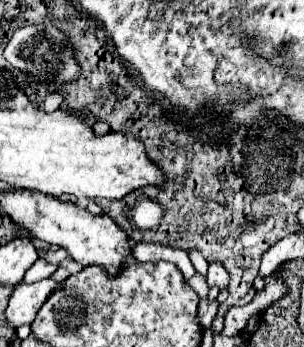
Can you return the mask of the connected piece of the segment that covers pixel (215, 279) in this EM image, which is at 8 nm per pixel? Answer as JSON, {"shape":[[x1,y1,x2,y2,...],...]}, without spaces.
{"shape":[[210,264,208,274,206,274,206,282,208,282,210,288,216,286,220,290,226,290,228,288,228,280,230,280,228,278,228,272,220,264]]}

